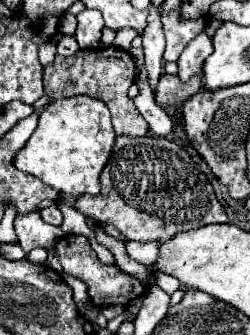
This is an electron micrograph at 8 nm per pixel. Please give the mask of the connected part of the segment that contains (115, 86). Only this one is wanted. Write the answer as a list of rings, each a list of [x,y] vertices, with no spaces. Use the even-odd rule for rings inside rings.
[[[95,48],[95,50],[81,50],[75,56],[55,56],[55,60],[45,66],[45,92],[51,98],[65,98],[65,96],[77,96],[77,94],[89,94],[91,98],[97,98],[107,104],[111,116],[113,116],[113,128],[117,134],[131,134],[131,136],[145,136],[147,134],[147,122],[137,112],[133,100],[127,96],[129,86],[135,82],[135,62],[133,56],[121,48]]]

